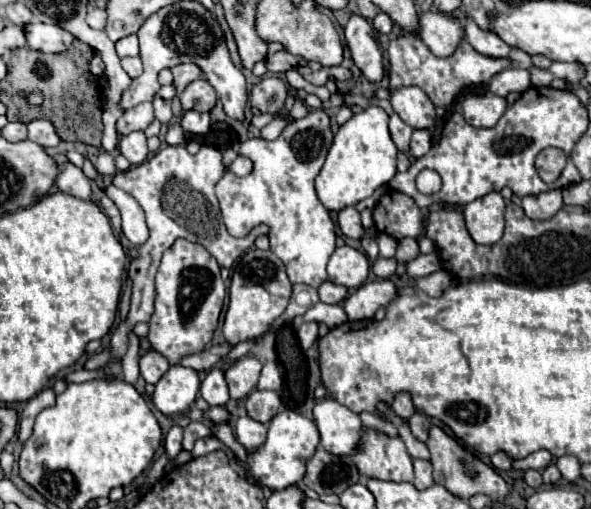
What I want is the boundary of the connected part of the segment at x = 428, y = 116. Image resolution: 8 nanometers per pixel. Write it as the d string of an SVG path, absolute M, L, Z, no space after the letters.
M402 87L398 91L390 91L390 101L394 111L402 117L406 125L412 129L430 129L436 119L436 111L432 101L418 87Z

